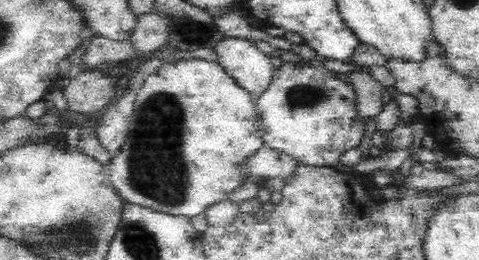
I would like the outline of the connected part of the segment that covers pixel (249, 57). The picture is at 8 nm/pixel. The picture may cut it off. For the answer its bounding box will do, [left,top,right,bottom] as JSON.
[214,38,275,103]

